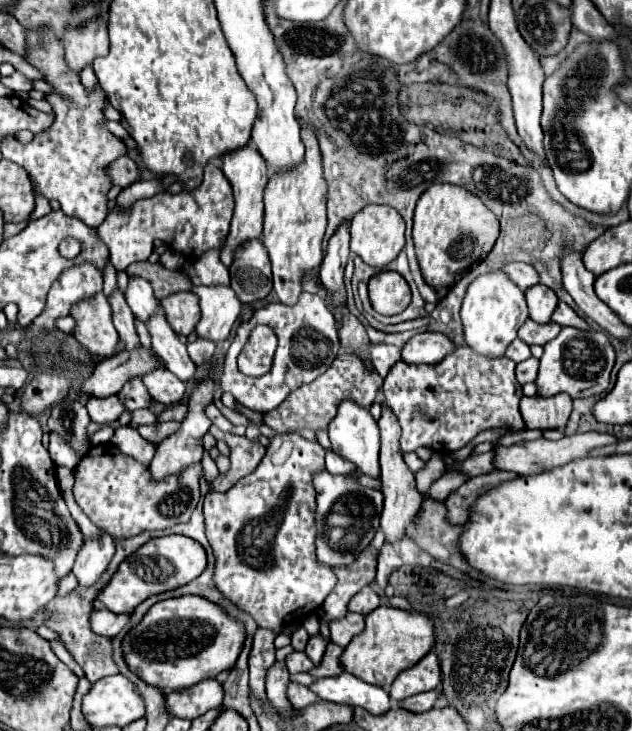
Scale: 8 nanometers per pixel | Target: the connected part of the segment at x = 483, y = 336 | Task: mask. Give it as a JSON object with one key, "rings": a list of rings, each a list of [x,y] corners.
{"rings":[[[493,270],[475,278],[465,292],[463,306],[461,306],[465,340],[467,346],[471,346],[479,354],[503,356],[507,346],[517,338],[519,326],[528,318],[525,294],[515,282],[511,282],[511,278],[503,270]]]}

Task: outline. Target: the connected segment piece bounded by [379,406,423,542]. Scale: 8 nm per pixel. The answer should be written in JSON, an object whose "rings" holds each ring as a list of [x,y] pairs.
{"rings":[[[383,406],[381,418],[379,418],[379,428],[381,428],[379,464],[381,464],[381,482],[383,482],[381,492],[385,496],[385,508],[383,508],[383,514],[381,514],[381,530],[385,532],[387,542],[395,542],[407,532],[407,526],[413,522],[413,516],[417,514],[417,510],[423,502],[423,496],[415,488],[413,472],[403,462],[403,454],[401,454],[401,448],[399,448],[401,426],[397,422],[397,416],[387,406]]]}

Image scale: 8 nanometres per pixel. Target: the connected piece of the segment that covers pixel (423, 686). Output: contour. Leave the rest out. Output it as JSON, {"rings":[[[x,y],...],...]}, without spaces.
{"rings":[[[429,652],[425,658],[421,658],[413,668],[407,668],[397,676],[393,682],[389,696],[395,702],[401,702],[409,696],[427,692],[427,690],[437,690],[441,686],[441,666],[439,658]]]}

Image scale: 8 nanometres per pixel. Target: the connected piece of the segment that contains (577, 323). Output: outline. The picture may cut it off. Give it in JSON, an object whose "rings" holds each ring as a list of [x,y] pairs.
{"rings":[[[559,302],[559,306],[555,308],[555,312],[551,316],[551,322],[559,324],[559,326],[571,326],[571,328],[579,328],[579,330],[589,330],[589,324],[583,318],[579,318],[575,314],[575,310],[569,308],[565,302]]]}

